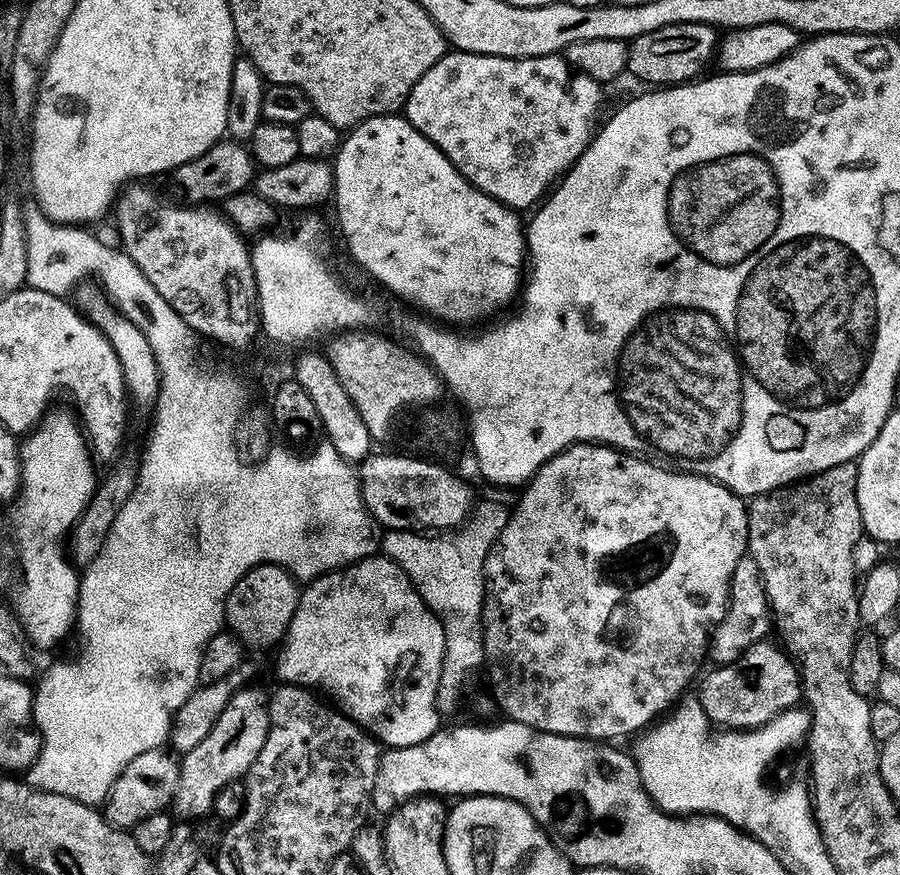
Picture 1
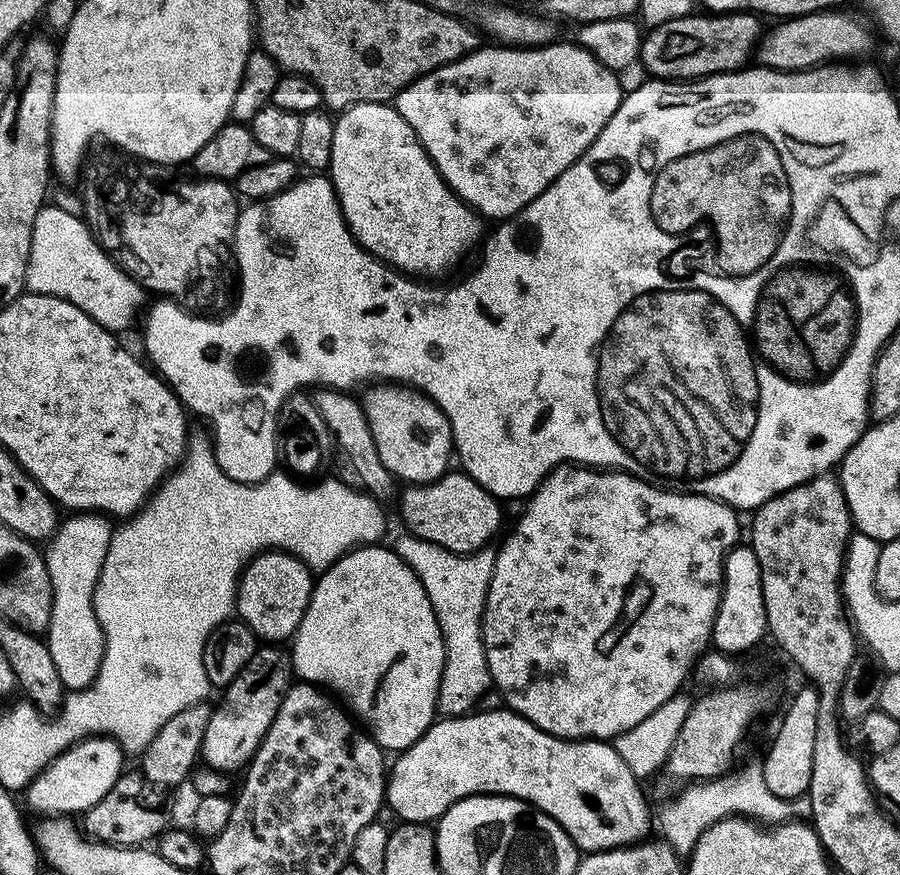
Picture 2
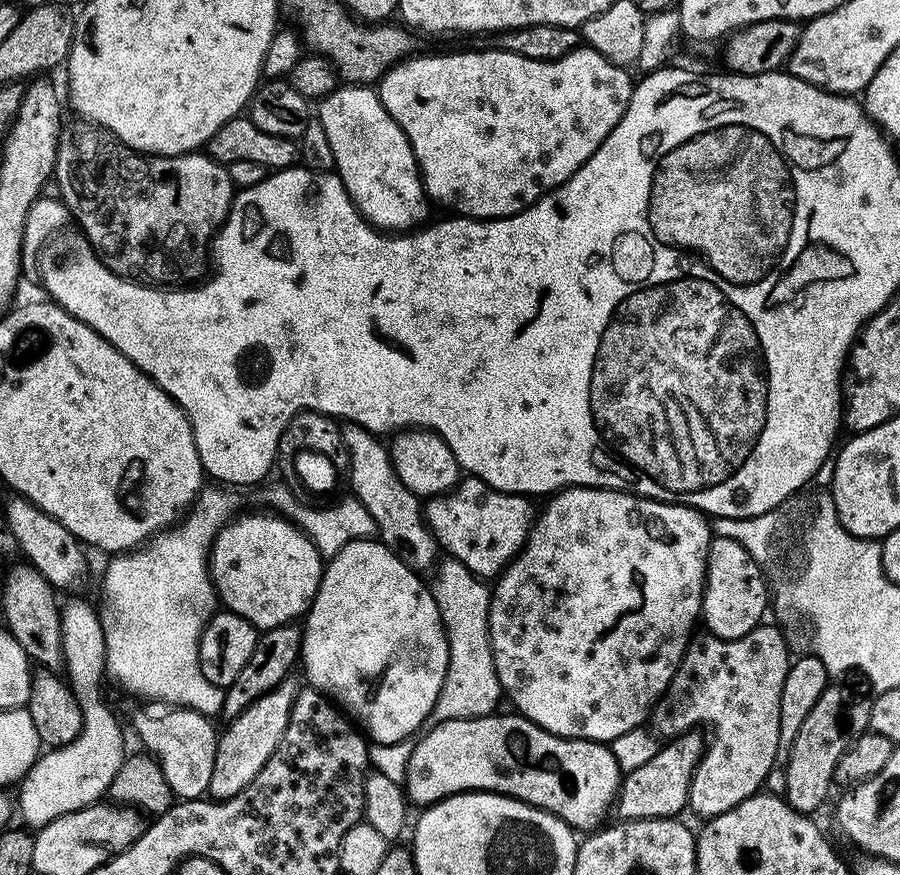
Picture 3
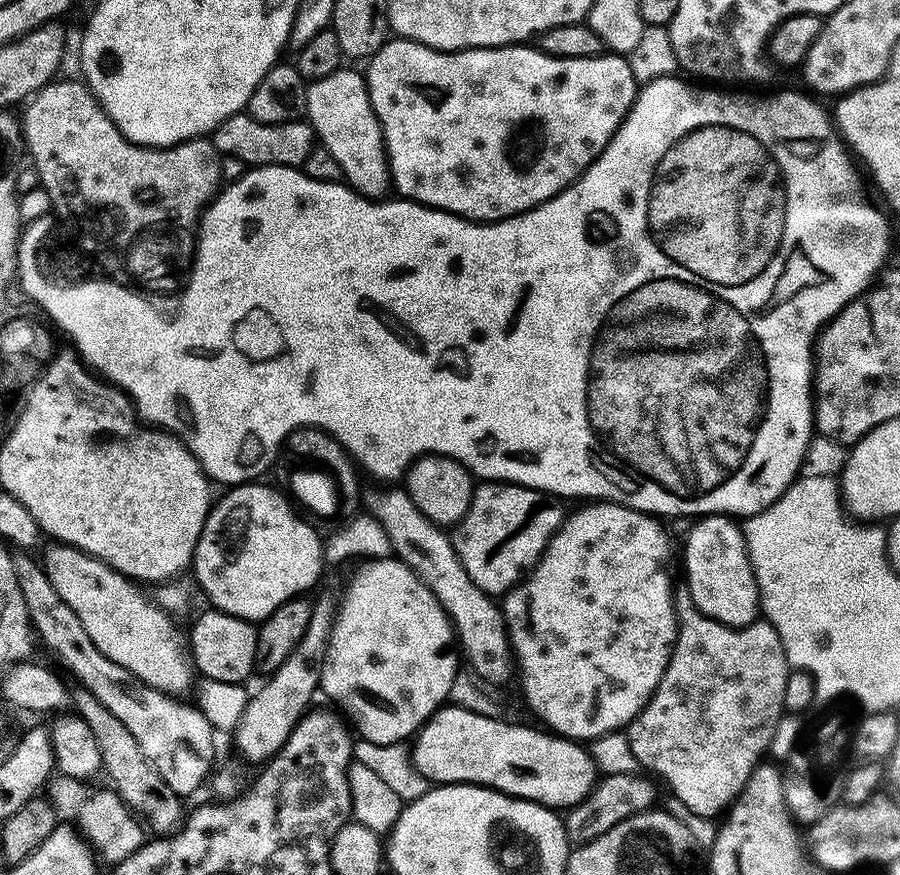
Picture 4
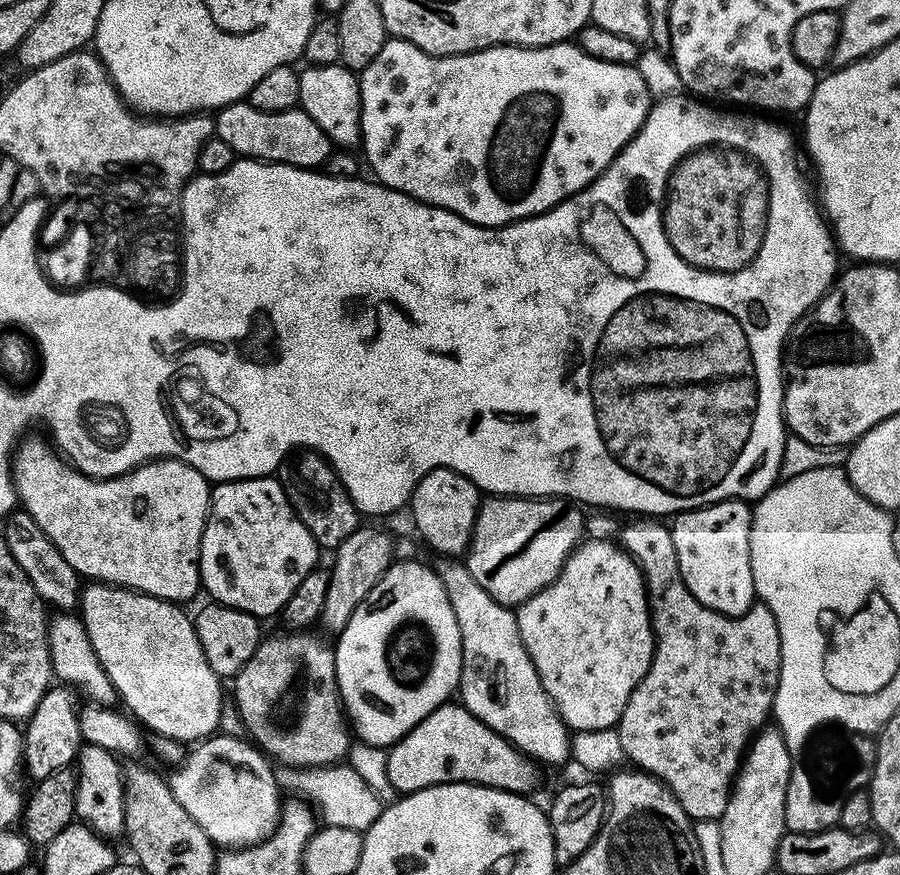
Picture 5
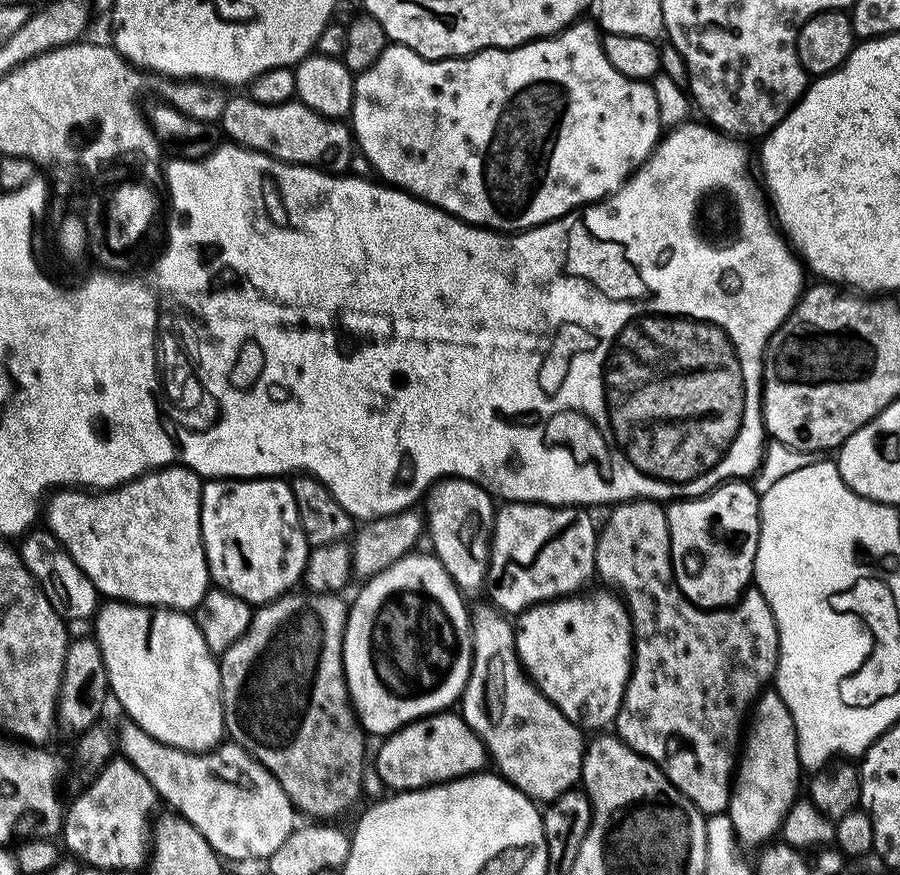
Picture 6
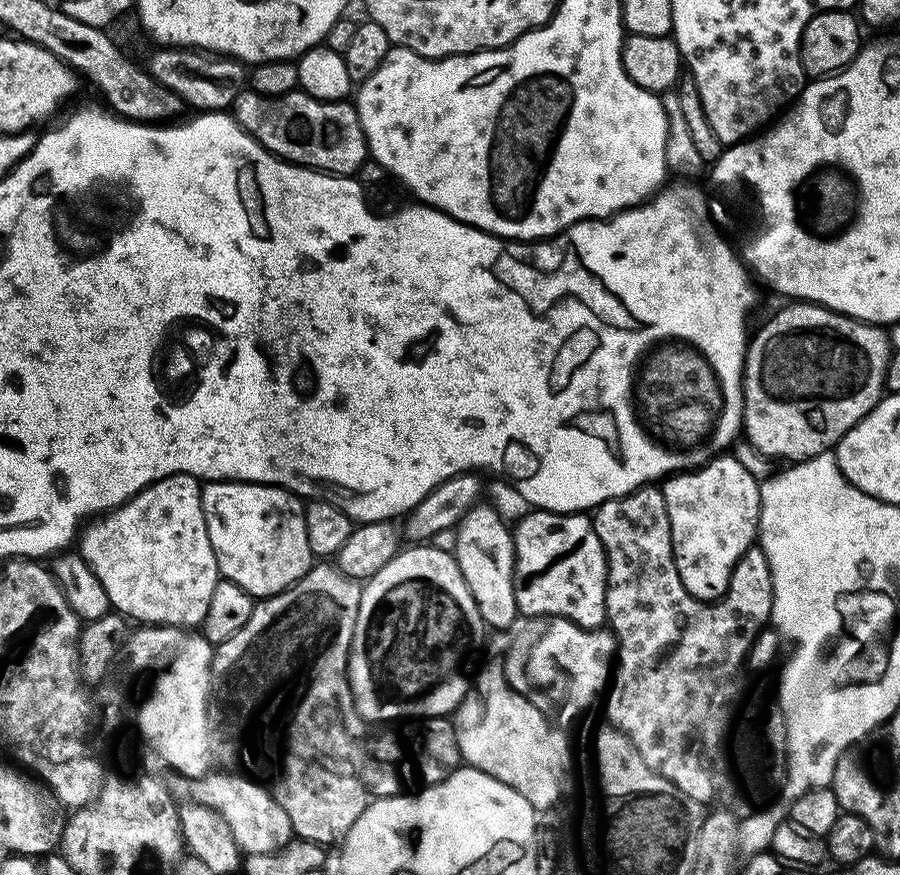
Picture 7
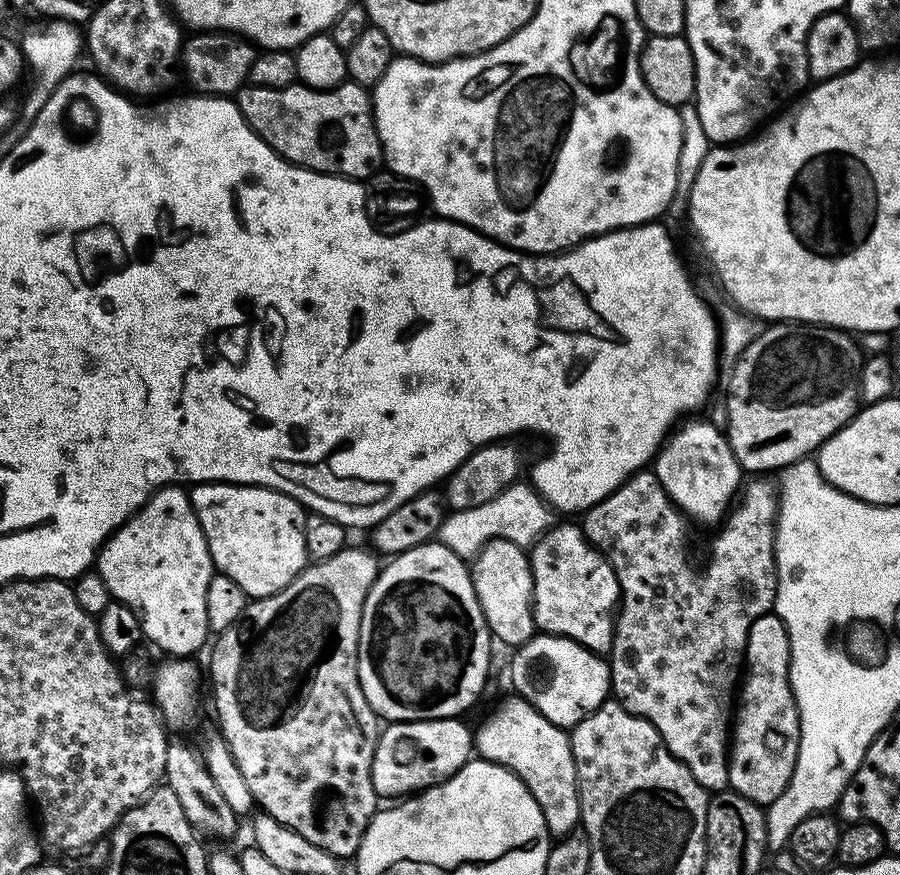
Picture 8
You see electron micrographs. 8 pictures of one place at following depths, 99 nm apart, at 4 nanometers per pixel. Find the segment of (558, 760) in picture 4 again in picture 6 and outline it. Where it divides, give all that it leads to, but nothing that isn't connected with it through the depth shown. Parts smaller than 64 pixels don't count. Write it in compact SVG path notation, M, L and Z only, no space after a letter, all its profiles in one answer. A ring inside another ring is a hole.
M452 710L425 716L413 724L400 728L383 741L376 752L374 767L385 789L397 793L414 792L429 786L458 780L461 776L479 773L486 764L483 742L476 737L474 730L465 722L463 716Z

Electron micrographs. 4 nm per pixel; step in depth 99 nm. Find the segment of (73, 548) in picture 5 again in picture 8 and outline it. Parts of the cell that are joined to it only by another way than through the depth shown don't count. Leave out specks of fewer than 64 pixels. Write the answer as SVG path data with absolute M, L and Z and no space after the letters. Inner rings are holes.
M180 486L158 488L139 512L135 512L117 532L109 536L100 547L94 565L102 582L106 582L109 597L117 604L130 606L138 614L143 639L149 640L149 645L157 644L162 651L168 652L164 654L172 658L195 657L195 652L210 640L206 622L206 586L210 586L214 569L192 497L184 490Z

